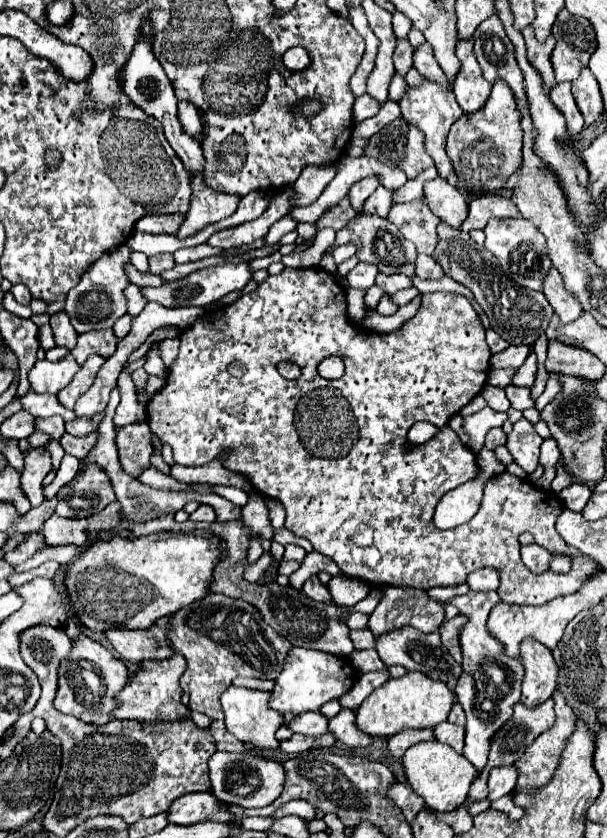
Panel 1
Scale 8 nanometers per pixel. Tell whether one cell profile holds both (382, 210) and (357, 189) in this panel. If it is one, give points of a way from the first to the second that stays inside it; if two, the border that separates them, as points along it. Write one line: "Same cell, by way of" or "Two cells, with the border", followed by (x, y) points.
Two cells, with the border (363, 213), (364, 204), (367, 202), (367, 199), (381, 185)

